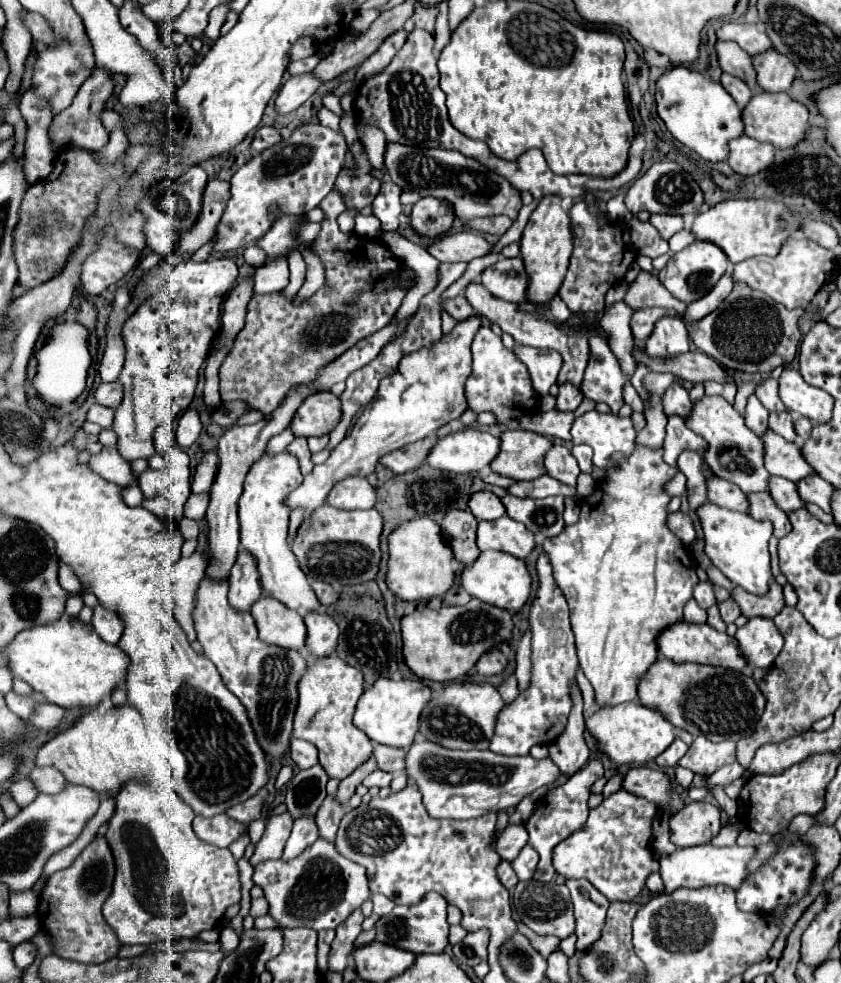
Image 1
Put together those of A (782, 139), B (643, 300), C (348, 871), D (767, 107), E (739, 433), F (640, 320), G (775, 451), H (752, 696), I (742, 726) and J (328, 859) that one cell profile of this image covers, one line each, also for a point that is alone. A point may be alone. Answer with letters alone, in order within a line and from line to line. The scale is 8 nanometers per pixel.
A D
B
C J
E
F
G
H I

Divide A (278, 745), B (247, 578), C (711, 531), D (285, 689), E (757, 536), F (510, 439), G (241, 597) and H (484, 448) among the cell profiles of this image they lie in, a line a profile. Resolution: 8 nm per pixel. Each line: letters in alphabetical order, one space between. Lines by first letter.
A D
B G
C E
F
H

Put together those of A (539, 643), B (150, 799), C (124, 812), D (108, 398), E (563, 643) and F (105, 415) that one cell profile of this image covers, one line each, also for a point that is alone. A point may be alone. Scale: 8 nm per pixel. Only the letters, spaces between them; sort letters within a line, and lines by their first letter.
A E
B C
D
F

